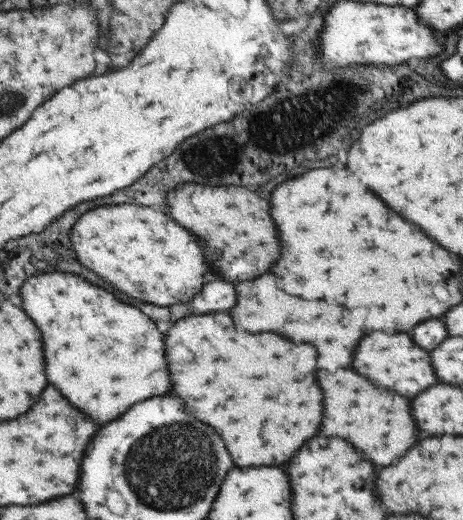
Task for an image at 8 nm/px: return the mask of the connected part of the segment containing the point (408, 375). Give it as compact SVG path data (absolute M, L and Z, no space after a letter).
M379 331L379 333L371 333L363 337L361 345L357 347L353 367L357 367L361 375L373 379L377 385L393 389L401 395L417 395L441 383L431 364L431 351L415 344L409 332L389 335L389 333Z

